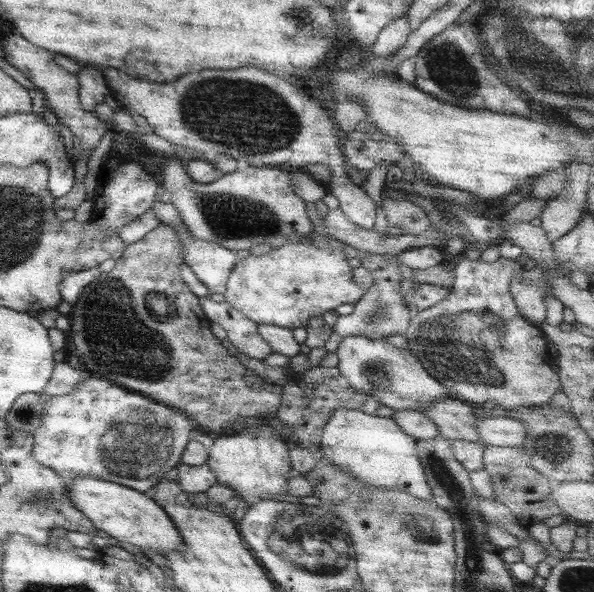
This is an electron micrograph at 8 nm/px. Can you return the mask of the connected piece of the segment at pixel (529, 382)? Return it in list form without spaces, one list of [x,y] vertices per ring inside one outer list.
[[[461,256],[452,264],[453,281],[448,296],[444,300],[437,302],[435,306],[420,311],[410,321],[410,326],[405,330],[404,334],[409,344],[406,350],[424,365],[430,376],[437,378],[438,382],[448,387],[450,397],[454,399],[460,398],[465,402],[491,402],[497,406],[503,406],[504,409],[518,409],[519,407],[542,407],[550,404],[553,396],[561,391],[559,375],[552,370],[548,363],[550,362],[551,354],[547,338],[543,335],[539,326],[530,323],[527,319],[524,319],[524,316],[520,315],[515,305],[514,297],[510,292],[511,278],[523,268],[517,260],[504,257],[498,257],[498,260],[494,262],[486,262],[481,259],[470,260],[465,256]]]

